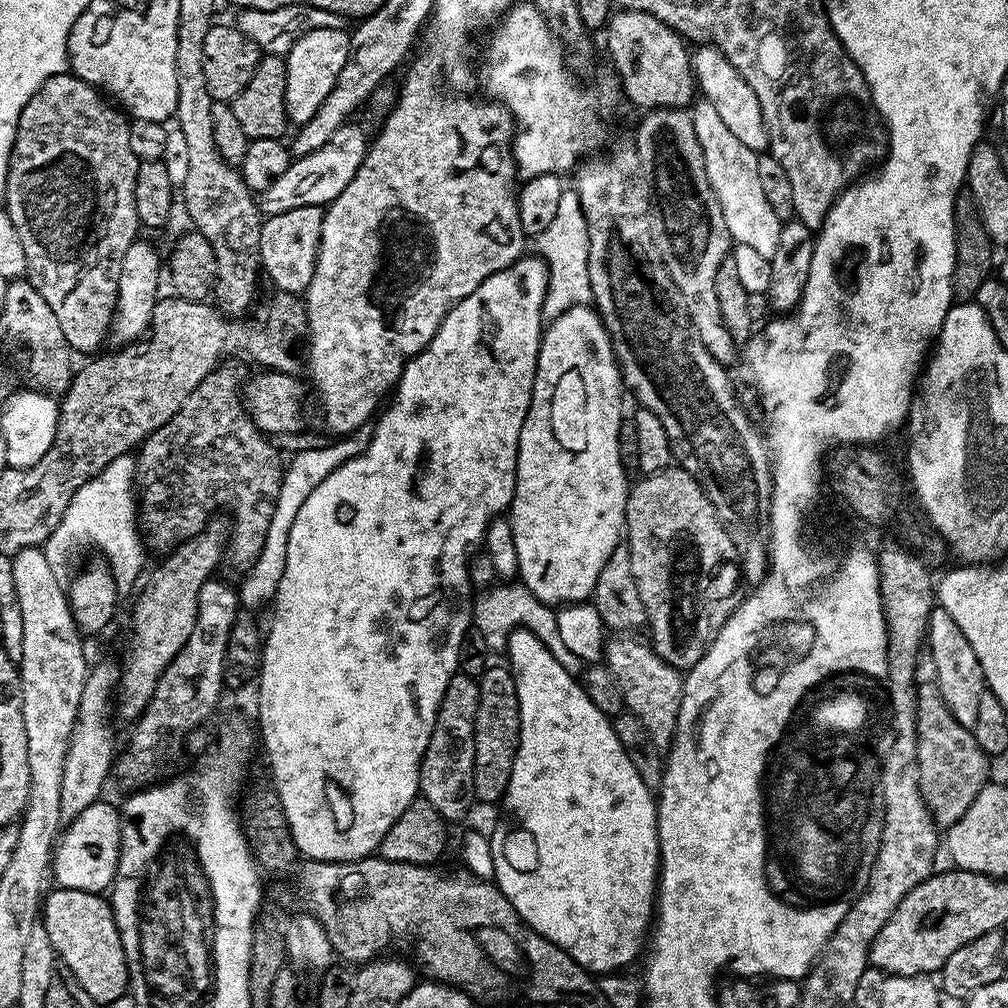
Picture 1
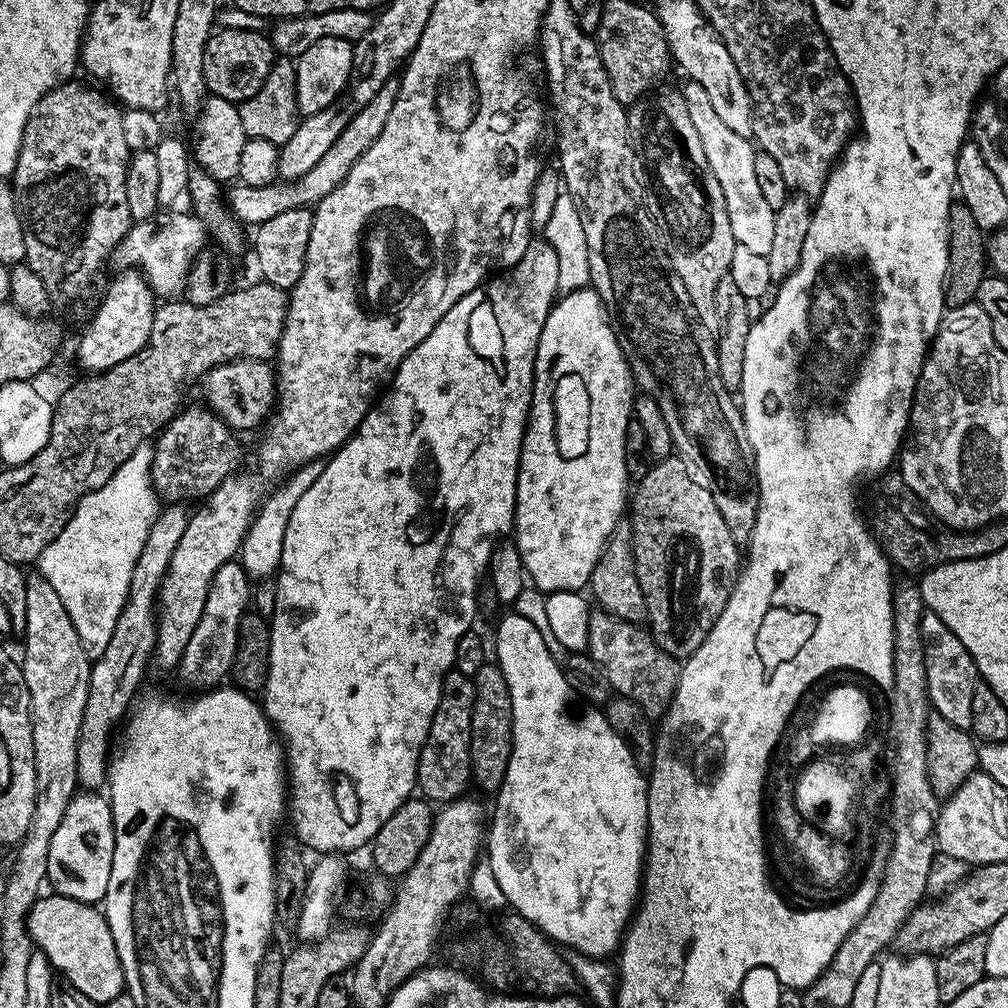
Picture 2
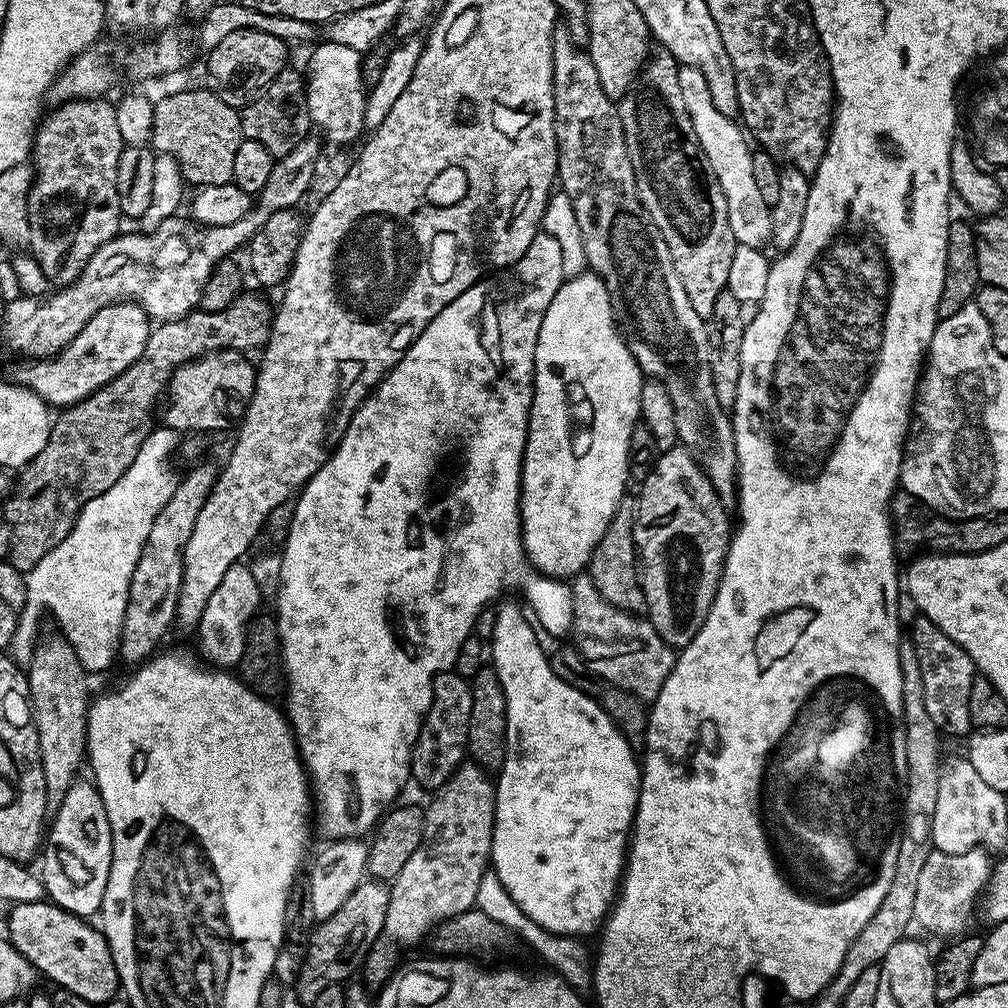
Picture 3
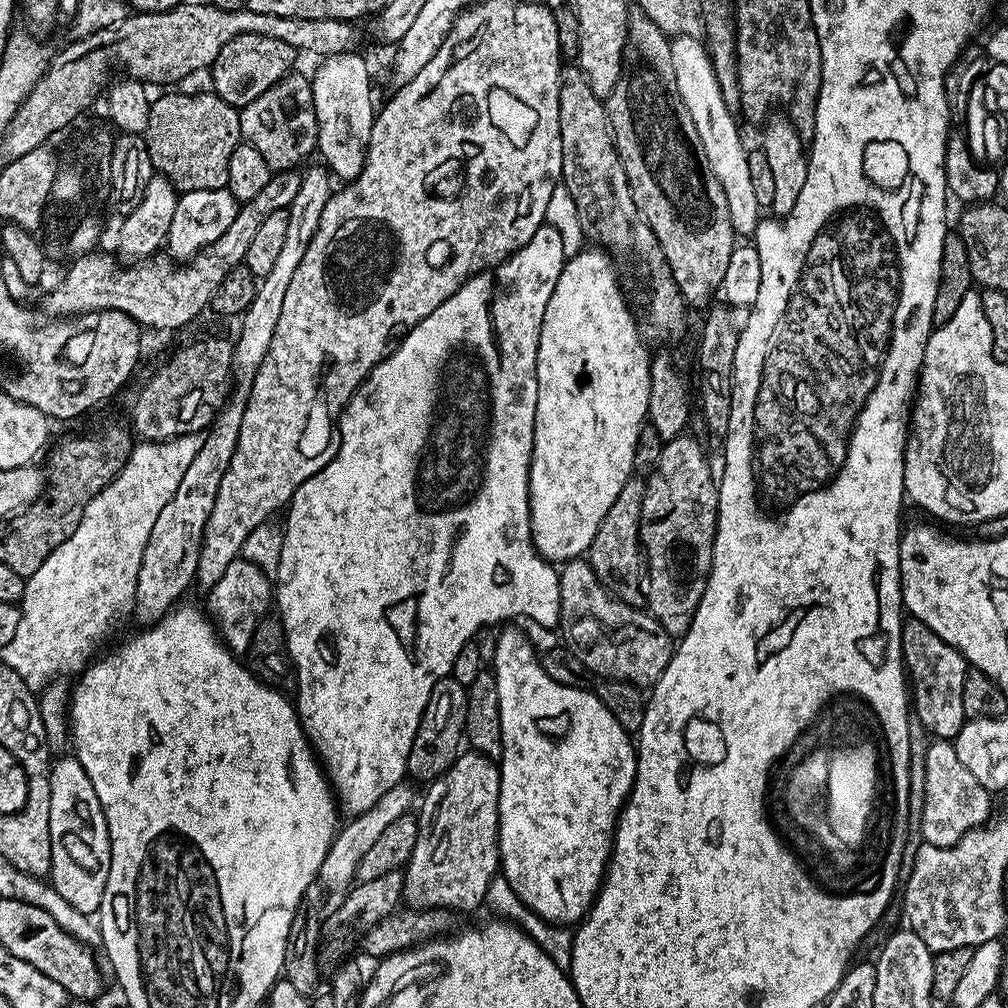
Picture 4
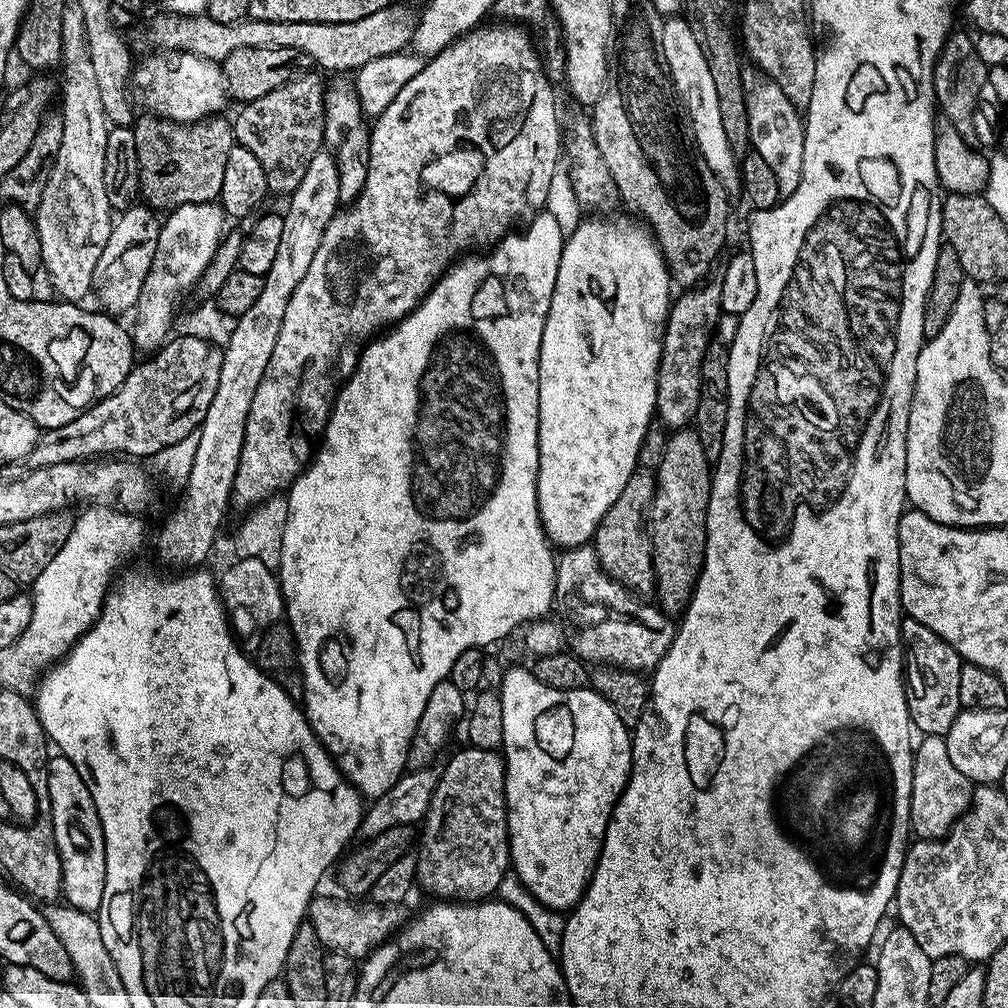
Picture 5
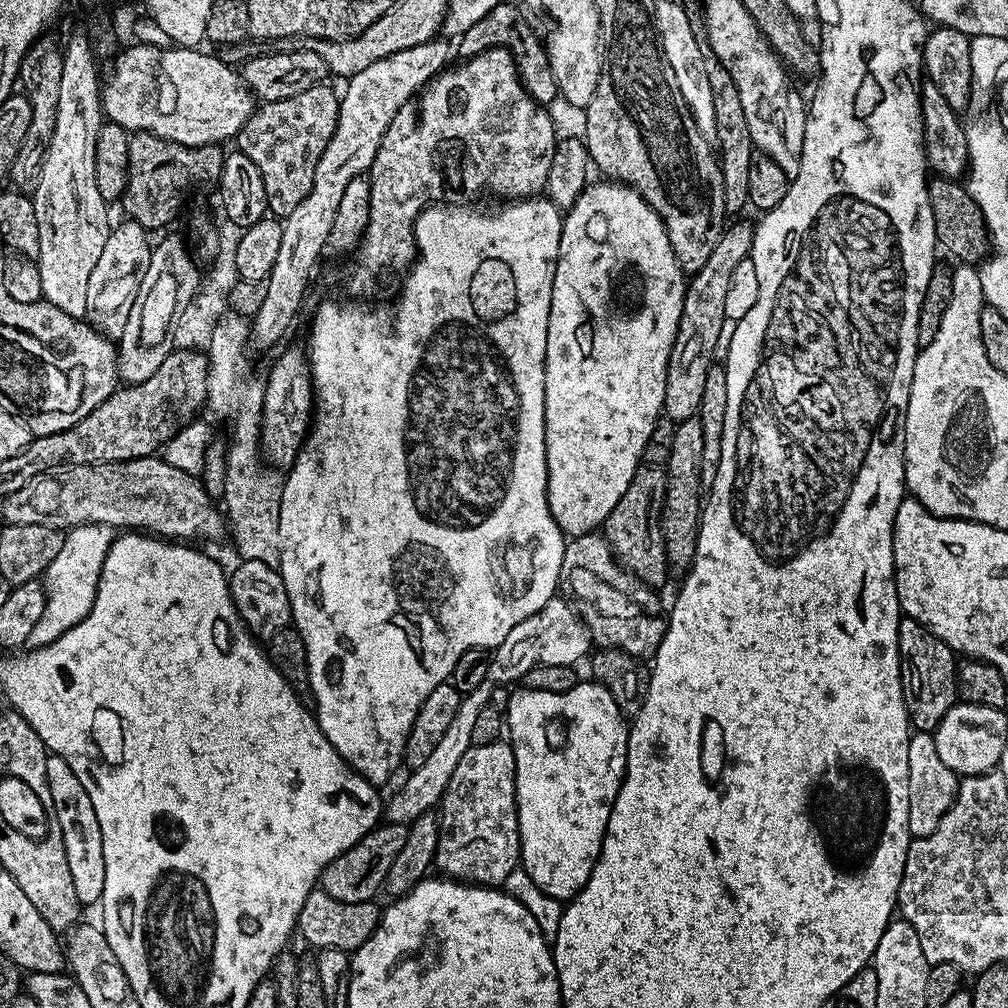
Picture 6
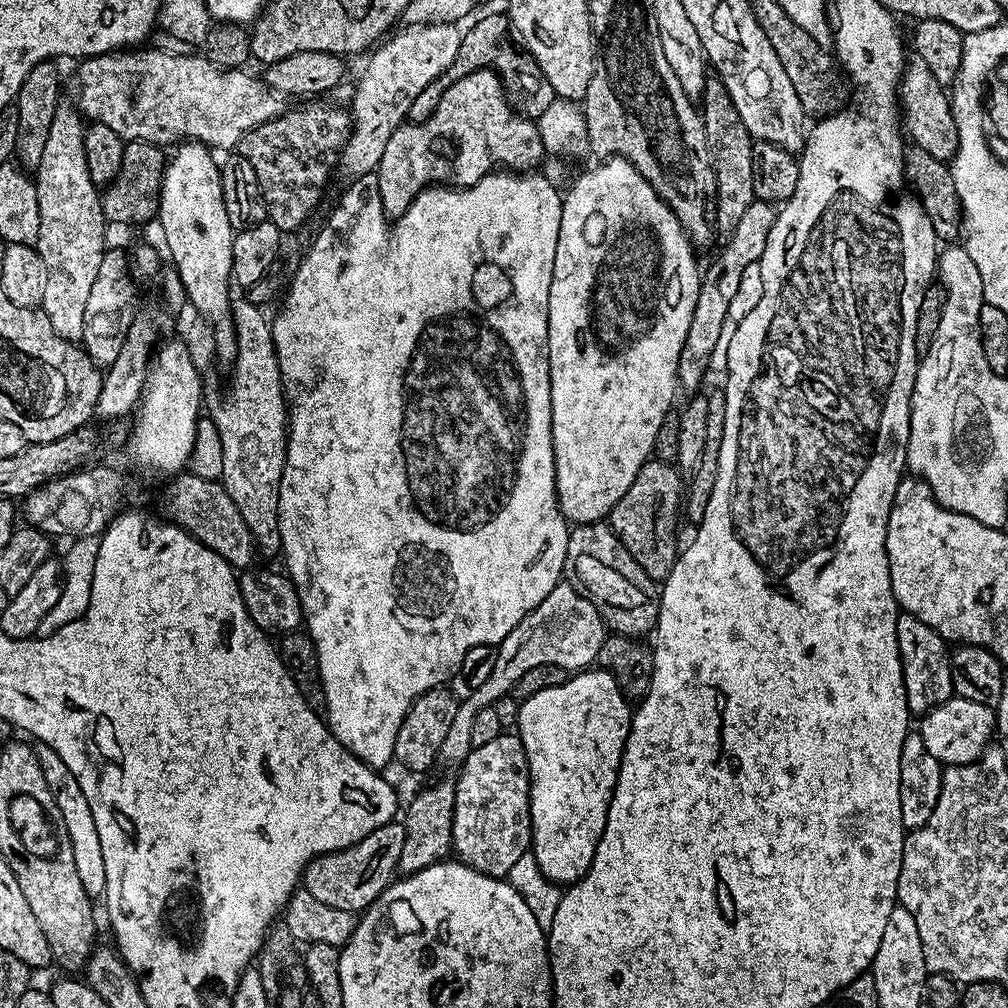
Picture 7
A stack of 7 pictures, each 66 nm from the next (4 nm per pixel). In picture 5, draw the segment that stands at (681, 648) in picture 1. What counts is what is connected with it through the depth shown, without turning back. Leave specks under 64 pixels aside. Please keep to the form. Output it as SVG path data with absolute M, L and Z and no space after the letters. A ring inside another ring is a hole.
M695 427L677 428L669 435L666 454L662 454L662 462L654 469L654 475L656 493L650 531L656 575L655 599L661 612L676 618L688 609L700 571L704 568L706 514L714 475L706 450L702 450L702 438L698 438Z

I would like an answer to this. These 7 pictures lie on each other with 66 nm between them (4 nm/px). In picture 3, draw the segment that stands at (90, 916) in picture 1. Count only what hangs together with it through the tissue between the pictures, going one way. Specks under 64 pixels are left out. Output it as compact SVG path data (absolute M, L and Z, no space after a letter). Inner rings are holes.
M47 899L12 904L6 936L41 977L53 980L57 989L78 994L93 1006L107 1005L121 991L108 939L85 917L62 910Z

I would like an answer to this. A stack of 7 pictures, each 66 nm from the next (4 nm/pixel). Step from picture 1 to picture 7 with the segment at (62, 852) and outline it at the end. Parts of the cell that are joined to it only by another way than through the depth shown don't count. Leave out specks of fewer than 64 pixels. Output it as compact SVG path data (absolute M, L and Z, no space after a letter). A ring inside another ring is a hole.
M40 744L36 748L36 757L40 760L42 774L46 774L46 786L50 794L54 794L54 802L58 806L58 814L62 814L62 822L66 822L66 834L70 834L70 846L74 850L74 866L78 870L78 878L82 878L82 890L93 898L104 895L106 886L106 862L102 862L102 842L98 842L98 826L94 826L94 813L90 810L90 802L86 802L86 794L82 794L82 786L78 786L78 778L66 770L66 762L58 758L50 746Z

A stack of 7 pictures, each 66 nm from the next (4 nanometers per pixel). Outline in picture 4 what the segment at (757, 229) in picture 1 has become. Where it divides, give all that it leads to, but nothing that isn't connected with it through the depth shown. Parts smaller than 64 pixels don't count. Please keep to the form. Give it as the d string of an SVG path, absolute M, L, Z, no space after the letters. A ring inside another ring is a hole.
M676 34L670 40L670 58L674 62L678 94L682 94L682 106L686 106L694 122L694 130L698 130L706 162L726 194L732 228L737 237L751 237L760 225L762 209L758 206L758 197L754 194L750 179L749 149L744 148L744 140L740 137L740 128L736 125L734 114L729 111L726 102L722 102L722 90L718 90L718 78L712 69L707 47L695 36Z

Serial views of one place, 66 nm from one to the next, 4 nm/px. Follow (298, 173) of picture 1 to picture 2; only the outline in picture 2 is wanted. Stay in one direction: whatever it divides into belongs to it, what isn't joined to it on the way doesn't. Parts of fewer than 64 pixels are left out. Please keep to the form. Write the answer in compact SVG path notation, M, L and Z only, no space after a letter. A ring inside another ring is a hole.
M391 78L385 82L382 90L378 91L368 105L355 109L352 113L352 120L342 130L342 134L339 134L334 146L331 146L329 152L323 154L318 164L312 170L306 171L305 176L300 180L267 184L261 188L237 183L236 189L229 196L227 193L226 196L232 215L245 225L258 226L262 222L274 218L274 214L282 214L282 210L306 208L319 204L322 198L326 198L326 194L330 194L330 190L339 186L346 178L346 174L350 174L350 166L354 166L354 162L358 162L358 158L362 158L362 154L366 154L366 150L370 150L370 146L378 138L378 134L382 134L382 126L386 126L386 118L390 118L390 110L394 110L397 87L397 81Z

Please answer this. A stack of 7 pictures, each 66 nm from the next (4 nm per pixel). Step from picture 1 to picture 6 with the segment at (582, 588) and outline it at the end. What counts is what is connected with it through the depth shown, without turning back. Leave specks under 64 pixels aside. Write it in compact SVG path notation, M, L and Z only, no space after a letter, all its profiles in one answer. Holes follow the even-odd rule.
M623 182L589 183L576 200L576 205L567 209L560 235L560 253L554 270L554 290L550 298L550 322L546 334L546 358L544 359L544 437L546 438L546 466L548 467L548 505L554 522L558 522L565 537L581 536L595 532L604 519L618 506L618 498L626 494L626 486L634 478L642 463L646 438L661 419L666 398L666 366L674 338L678 334L678 322L682 318L682 302L686 287L686 274L680 269L678 258L670 246L666 226L662 218L642 198L635 188Z

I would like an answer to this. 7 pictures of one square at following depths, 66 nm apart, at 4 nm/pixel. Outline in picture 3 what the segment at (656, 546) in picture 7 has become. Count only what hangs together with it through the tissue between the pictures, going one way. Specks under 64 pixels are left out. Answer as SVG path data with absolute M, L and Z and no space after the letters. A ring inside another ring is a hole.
M625 502L620 505L614 514L610 526L606 526L606 534L598 542L594 554L590 558L586 575L592 579L594 586L598 586L598 594L623 612L633 614L647 613L646 598L640 585L640 574L638 571L638 557L636 554L636 543L634 542L634 522L636 513L631 503Z

